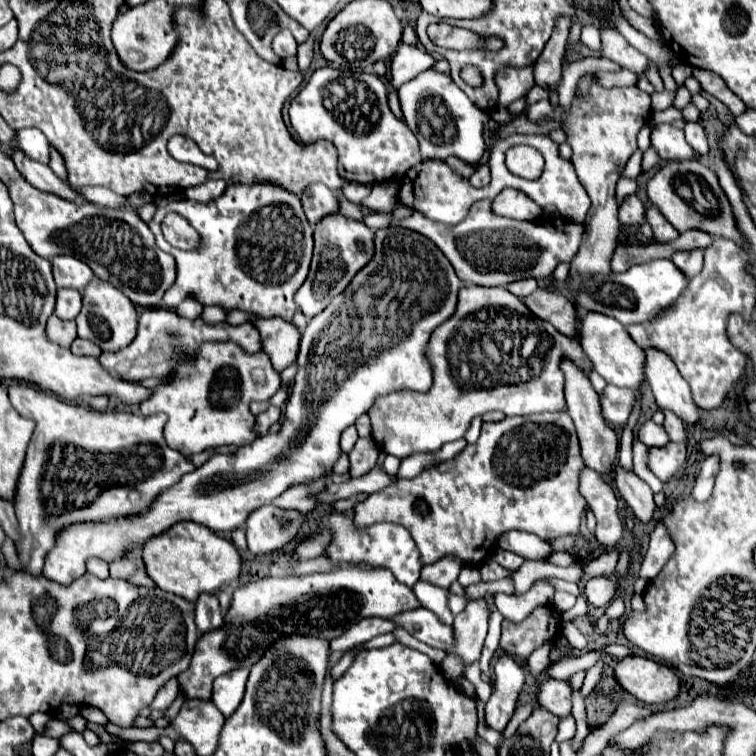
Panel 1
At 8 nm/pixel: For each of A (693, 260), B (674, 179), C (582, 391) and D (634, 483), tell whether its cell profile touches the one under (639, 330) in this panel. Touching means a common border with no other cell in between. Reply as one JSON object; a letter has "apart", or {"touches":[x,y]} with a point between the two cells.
{"A":{"touches":[702,267]},"B":{"touches":[734,242]},"C":"apart","D":"apart"}

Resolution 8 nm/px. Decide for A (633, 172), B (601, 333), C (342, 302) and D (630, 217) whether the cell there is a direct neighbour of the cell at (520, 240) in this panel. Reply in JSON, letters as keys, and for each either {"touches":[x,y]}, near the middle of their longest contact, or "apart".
{"A":"apart","B":"apart","C":{"touches":[436,246]},"D":"apart"}

